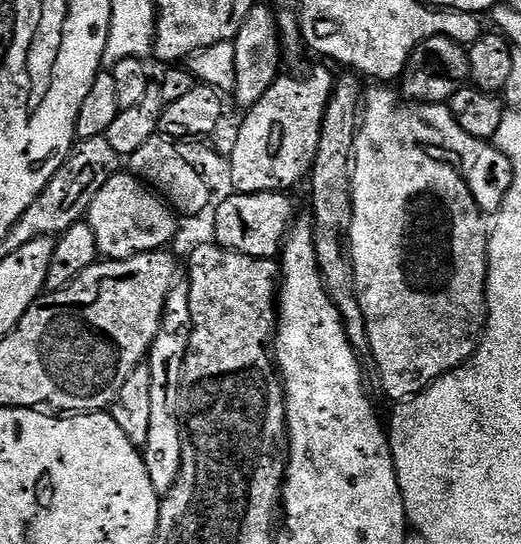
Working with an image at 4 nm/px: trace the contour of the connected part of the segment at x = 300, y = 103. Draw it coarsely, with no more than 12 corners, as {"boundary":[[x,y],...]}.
{"boundary":[[335,74],[275,76],[230,149],[234,193],[290,191]]}

